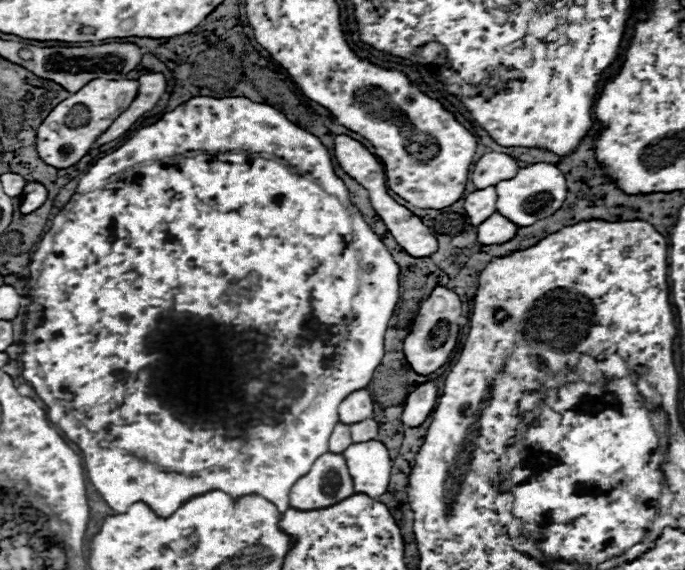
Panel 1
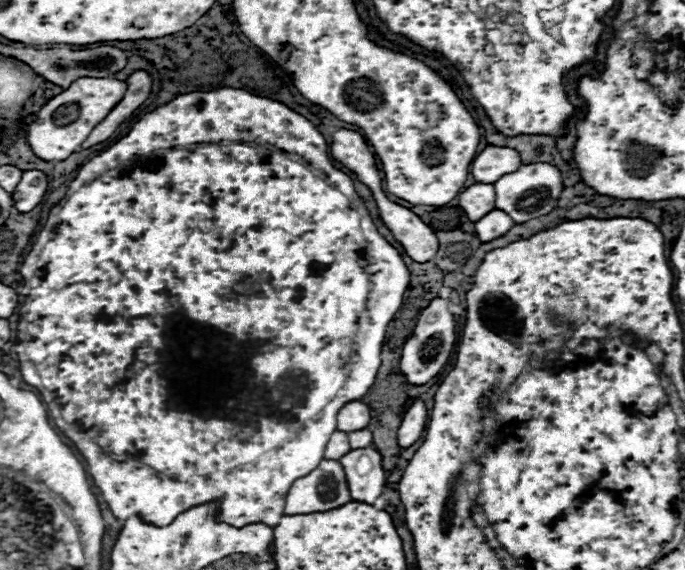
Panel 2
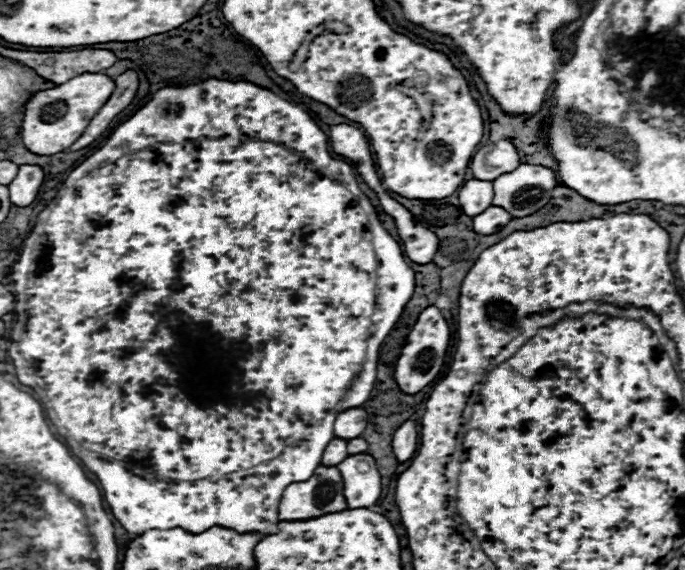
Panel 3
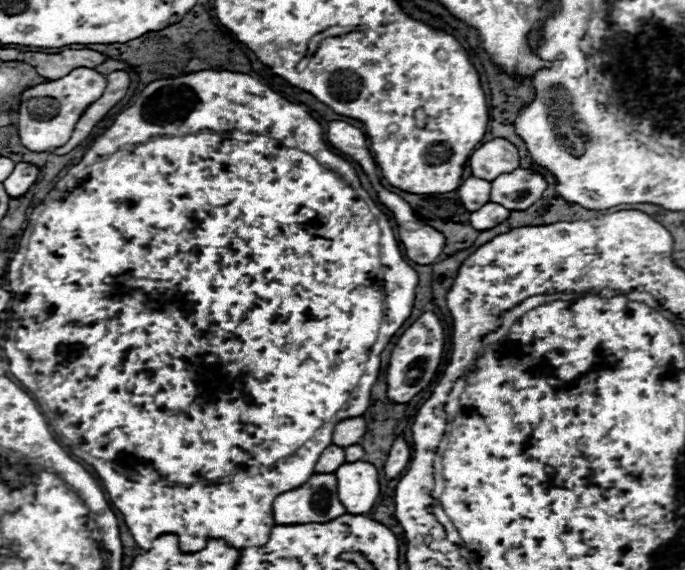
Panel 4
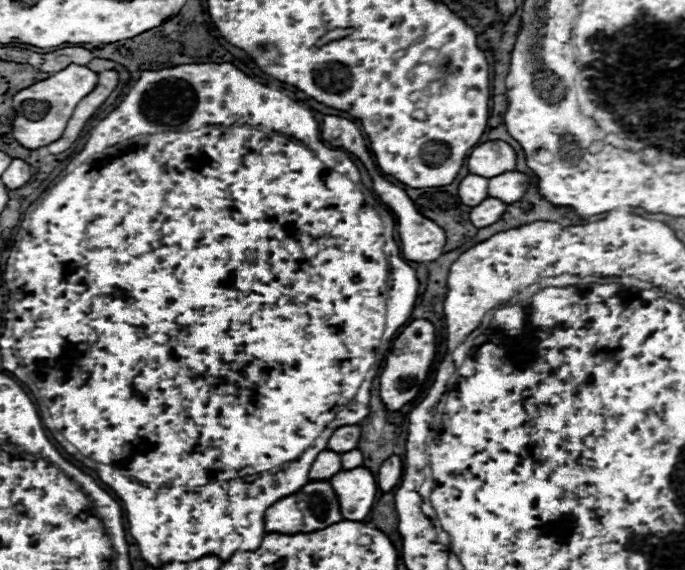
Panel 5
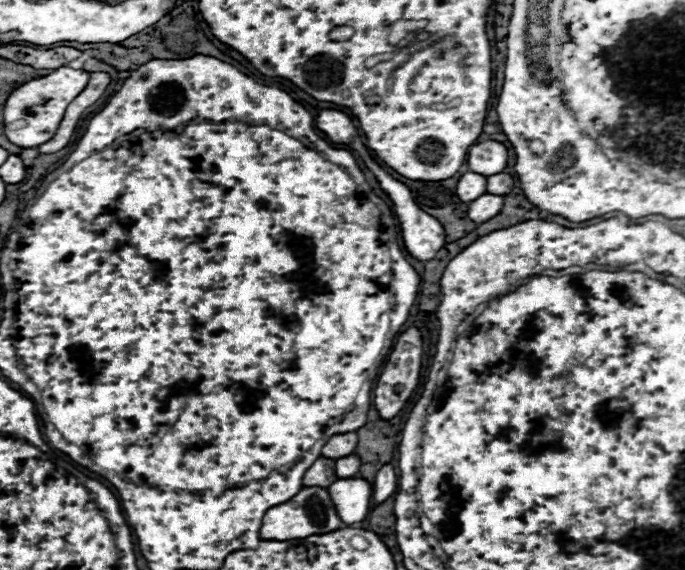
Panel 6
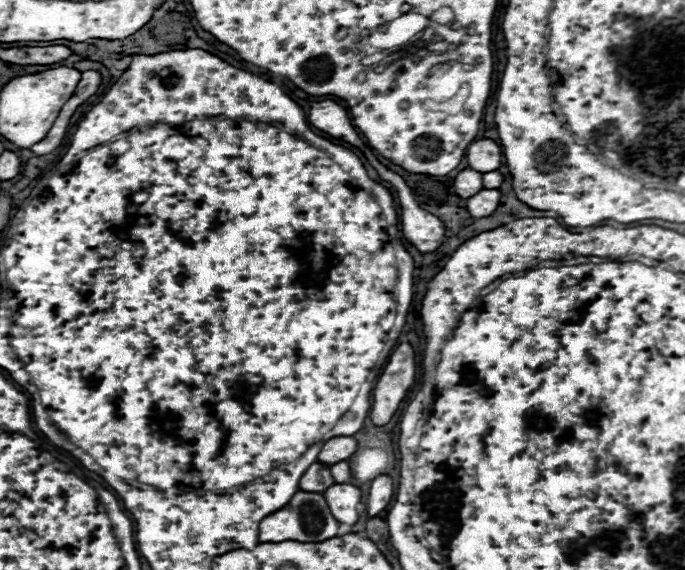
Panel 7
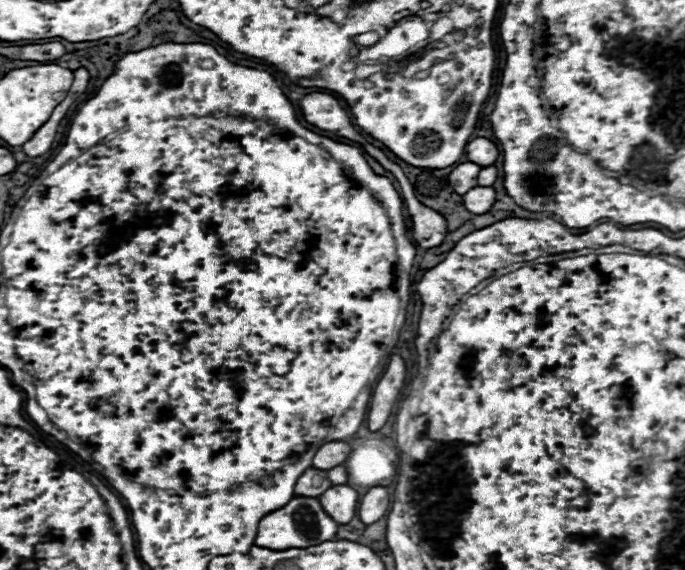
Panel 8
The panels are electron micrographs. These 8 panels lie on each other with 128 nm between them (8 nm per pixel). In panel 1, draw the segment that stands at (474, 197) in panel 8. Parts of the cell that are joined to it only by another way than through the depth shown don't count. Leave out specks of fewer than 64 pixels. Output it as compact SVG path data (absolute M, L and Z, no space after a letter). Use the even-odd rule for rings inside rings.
M494 212L488 220L476 226L476 230L478 230L478 242L488 246L488 244L502 244L502 242L512 240L518 226L512 224L508 218L504 218L502 214Z

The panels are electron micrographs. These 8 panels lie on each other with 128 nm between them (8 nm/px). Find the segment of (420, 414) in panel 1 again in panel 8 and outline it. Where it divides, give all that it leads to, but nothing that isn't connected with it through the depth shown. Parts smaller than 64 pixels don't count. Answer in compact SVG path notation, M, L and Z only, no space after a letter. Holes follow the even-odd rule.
M374 486L360 500L360 504L358 504L358 518L364 524L374 524L376 520L380 520L386 514L388 504L390 504L390 498L388 498L386 488L384 486Z

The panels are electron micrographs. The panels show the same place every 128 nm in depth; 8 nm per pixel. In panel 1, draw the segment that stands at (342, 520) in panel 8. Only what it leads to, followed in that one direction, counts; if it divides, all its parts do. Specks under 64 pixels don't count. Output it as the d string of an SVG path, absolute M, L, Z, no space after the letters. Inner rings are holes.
M370 440L368 444L352 444L342 452L342 456L348 464L356 494L378 498L386 492L392 460L382 442Z

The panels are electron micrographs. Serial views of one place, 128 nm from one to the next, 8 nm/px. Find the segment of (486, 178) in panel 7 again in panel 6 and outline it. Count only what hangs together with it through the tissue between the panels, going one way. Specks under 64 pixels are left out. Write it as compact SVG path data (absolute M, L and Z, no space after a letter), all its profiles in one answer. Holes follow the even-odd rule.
M500 172L500 174L494 174L494 176L488 176L488 184L486 184L486 192L496 192L498 196L504 196L512 190L514 186L514 178L506 172Z

